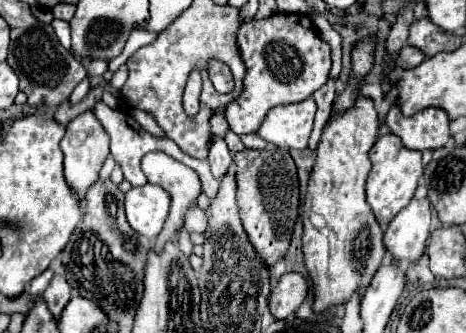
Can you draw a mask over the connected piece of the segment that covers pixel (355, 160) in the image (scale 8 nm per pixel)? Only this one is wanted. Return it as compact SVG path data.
M359 95L351 109L339 113L339 117L331 115L329 123L323 127L323 135L317 147L317 161L309 179L307 197L303 203L303 253L305 267L313 281L315 289L315 311L325 311L329 305L339 305L351 299L353 293L367 287L373 273L383 261L383 231L365 201L365 179L371 169L369 149L377 141L377 111L369 97Z

